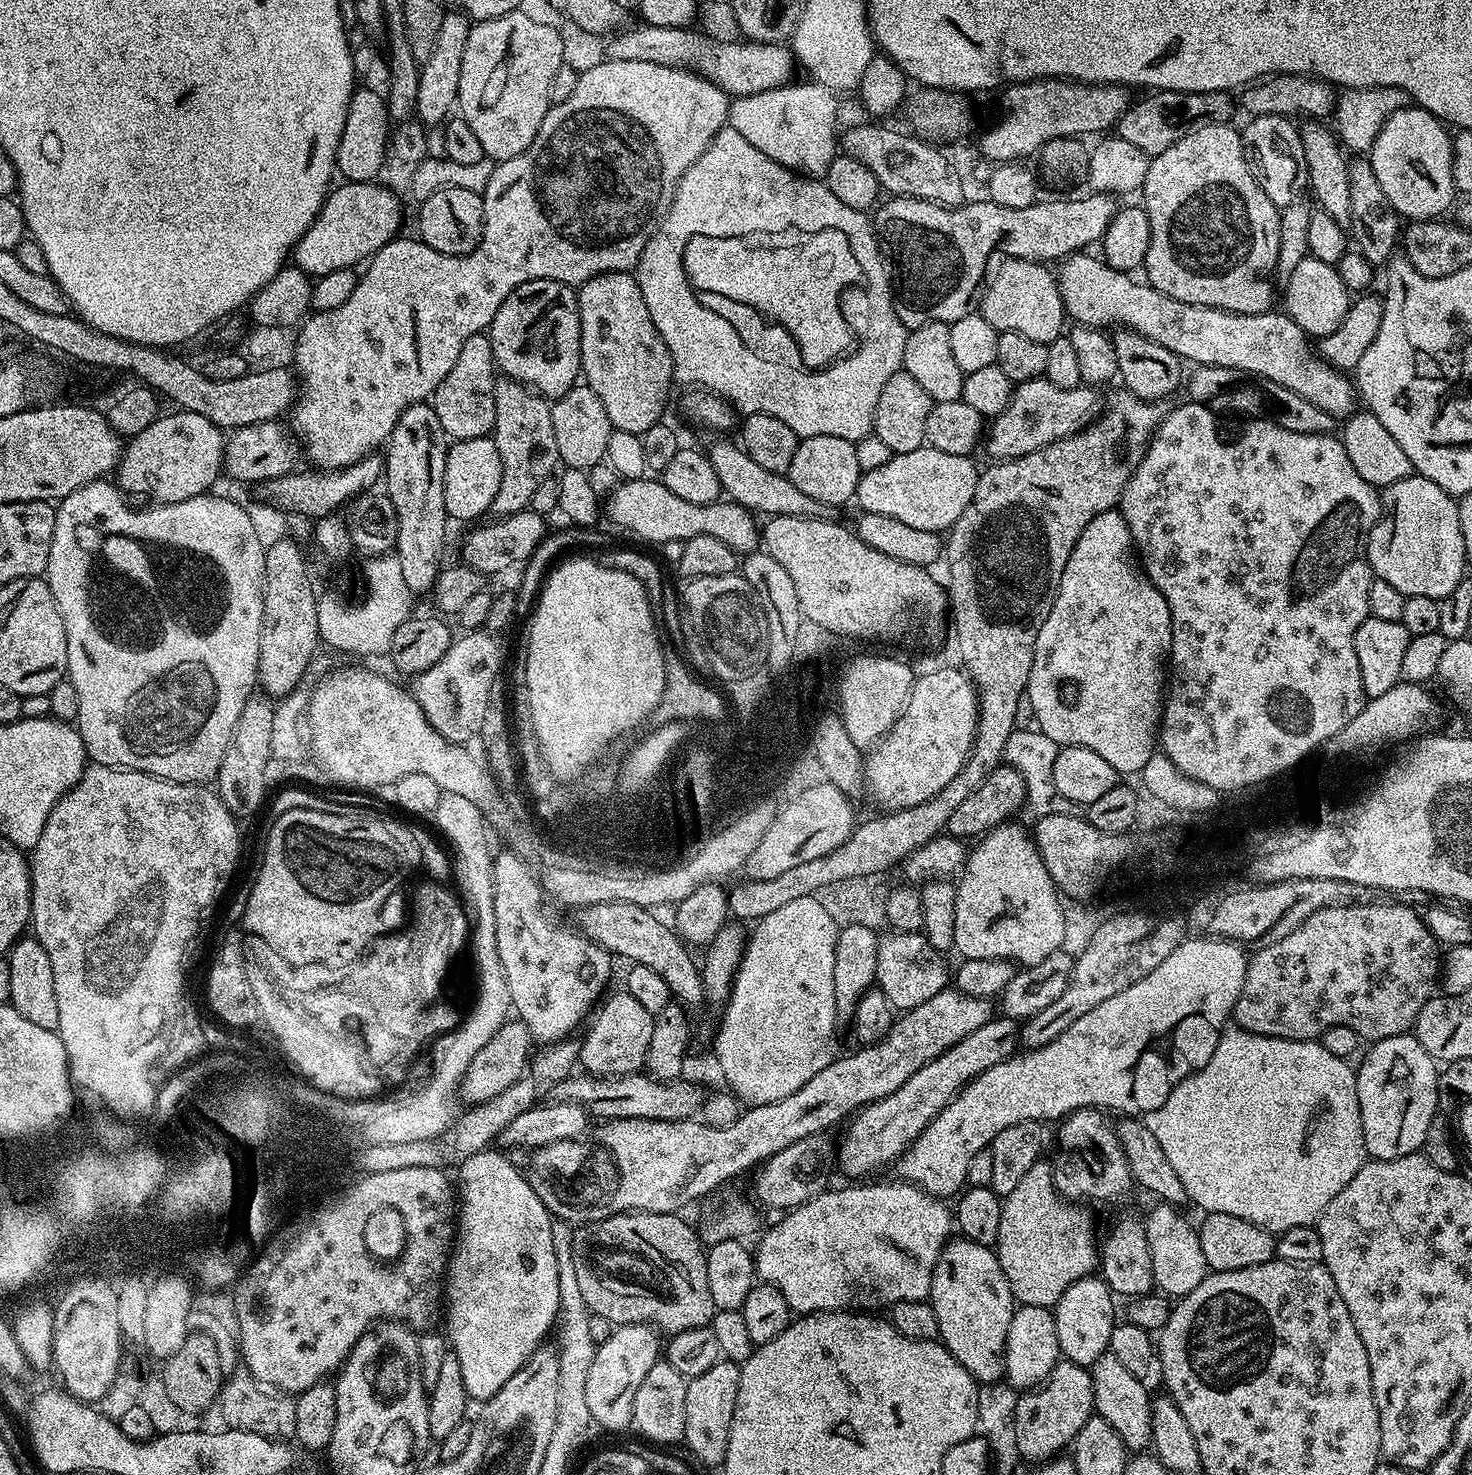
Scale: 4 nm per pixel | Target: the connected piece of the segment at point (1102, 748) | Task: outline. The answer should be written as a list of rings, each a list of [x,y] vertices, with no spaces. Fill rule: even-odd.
[[[1118,510],[1103,512],[1082,530],[1082,538],[1074,546],[1070,558],[1066,562],[1066,570],[1062,570],[1062,582],[1056,591],[1054,606],[1050,606],[1050,614],[1046,622],[1042,622],[1042,630],[1038,630],[1038,642],[1034,646],[1034,662],[1030,670],[1028,687],[1026,689],[1026,704],[1032,707],[1036,715],[1035,727],[1044,732],[1047,737],[1061,746],[1070,748],[1089,748],[1094,754],[1102,754],[1110,766],[1118,774],[1132,772],[1138,774],[1146,766],[1146,762],[1152,753],[1158,748],[1158,733],[1160,731],[1160,718],[1164,710],[1166,699],[1166,664],[1172,650],[1172,619],[1170,618],[1170,606],[1166,606],[1166,598],[1162,598],[1159,590],[1152,585],[1150,578],[1134,551],[1132,535],[1128,529],[1128,523],[1124,515]]]

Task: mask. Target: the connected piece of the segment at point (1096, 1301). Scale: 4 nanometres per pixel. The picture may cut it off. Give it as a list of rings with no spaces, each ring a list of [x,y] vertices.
[[[1096,1274],[1083,1276],[1064,1291],[1054,1306],[1058,1346],[1063,1359],[1090,1366],[1103,1352],[1108,1351],[1110,1334],[1118,1323],[1115,1302],[1108,1283]]]

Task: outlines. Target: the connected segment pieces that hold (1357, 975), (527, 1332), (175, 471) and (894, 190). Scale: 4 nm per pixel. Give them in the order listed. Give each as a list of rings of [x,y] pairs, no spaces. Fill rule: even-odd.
[[[1376,903],[1345,904],[1339,908],[1323,908],[1310,914],[1310,918],[1306,918],[1306,922],[1302,922],[1302,926],[1298,926],[1298,930],[1286,934],[1286,938],[1282,938],[1274,944],[1257,947],[1251,953],[1246,970],[1246,982],[1242,986],[1242,994],[1238,994],[1238,1002],[1232,1011],[1231,1019],[1234,1021],[1235,1027],[1245,1028],[1254,1034],[1273,1036],[1283,1040],[1316,1040],[1330,1026],[1350,1026],[1350,1030],[1359,1034],[1361,1041],[1364,1042],[1375,1042],[1391,1036],[1411,1033],[1416,1023],[1416,1015],[1420,1013],[1424,1003],[1431,1000],[1434,995],[1432,983],[1435,985],[1441,975],[1442,948],[1430,934],[1428,925],[1424,923],[1424,917],[1419,911],[1416,913],[1408,904]]]
[[[485,1150],[466,1158],[464,1164],[459,1165],[460,1184],[458,1180],[458,1225],[454,1241],[454,1249],[448,1261],[446,1273],[446,1324],[448,1320],[448,1332],[446,1331],[447,1343],[451,1351],[458,1358],[462,1366],[462,1379],[466,1381],[466,1390],[473,1401],[487,1402],[522,1366],[530,1357],[535,1354],[536,1349],[545,1343],[544,1335],[553,1331],[558,1320],[560,1311],[560,1295],[558,1294],[558,1258],[554,1258],[554,1238],[552,1237],[552,1213],[542,1206],[542,1198],[534,1194],[532,1184],[528,1181],[527,1175],[503,1151]]]
[[[172,410],[169,416],[160,414],[156,420],[131,437],[123,445],[120,462],[114,469],[114,480],[121,492],[132,496],[149,496],[149,501],[158,504],[170,502],[186,502],[186,498],[205,495],[216,479],[221,479],[224,467],[225,433],[210,418],[202,418],[202,414],[187,410]]]
[[[883,123],[856,124],[853,128],[843,129],[838,144],[843,155],[854,158],[878,178],[881,189],[892,196],[909,196],[919,200],[929,200],[935,204],[960,206],[965,203],[964,184],[956,173],[956,168],[939,152],[935,143],[921,140],[907,131],[895,132],[883,128]]]

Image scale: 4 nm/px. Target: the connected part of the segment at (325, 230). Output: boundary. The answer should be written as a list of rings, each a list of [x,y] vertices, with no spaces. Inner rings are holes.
[[[341,183],[329,191],[320,213],[314,218],[310,230],[294,249],[295,267],[315,278],[330,274],[330,270],[356,268],[363,265],[382,246],[397,239],[400,228],[401,197],[383,183]]]

